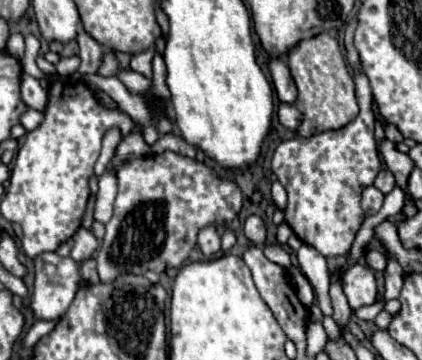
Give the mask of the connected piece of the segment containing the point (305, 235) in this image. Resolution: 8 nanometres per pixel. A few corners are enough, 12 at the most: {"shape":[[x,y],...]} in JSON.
{"shape":[[368,114],[286,140],[272,172],[286,222],[326,258],[350,252],[382,166]]}

